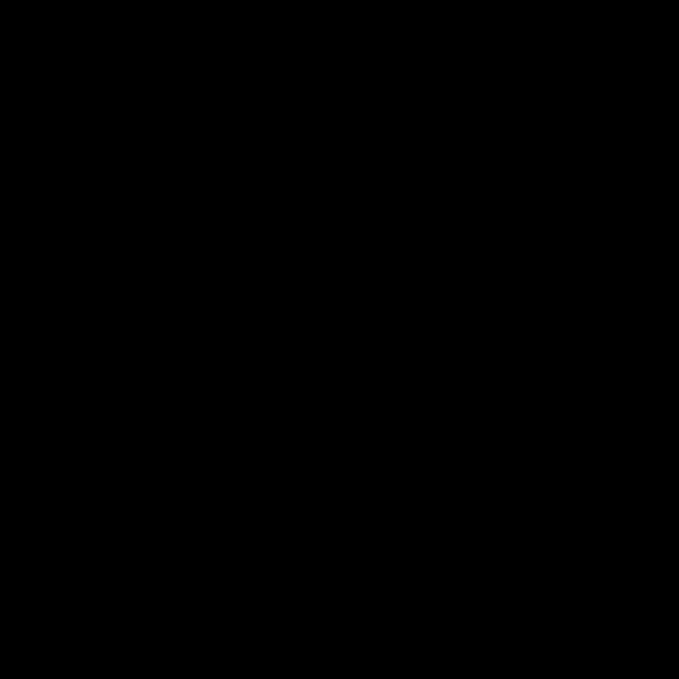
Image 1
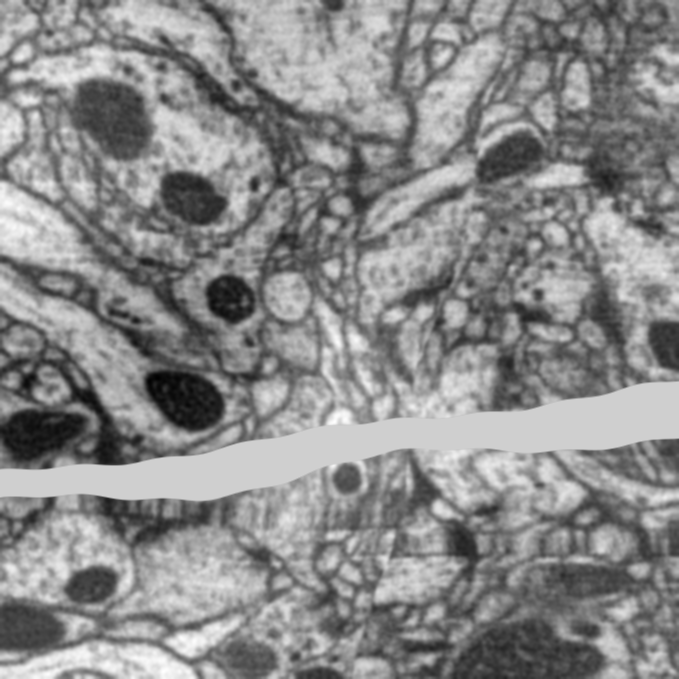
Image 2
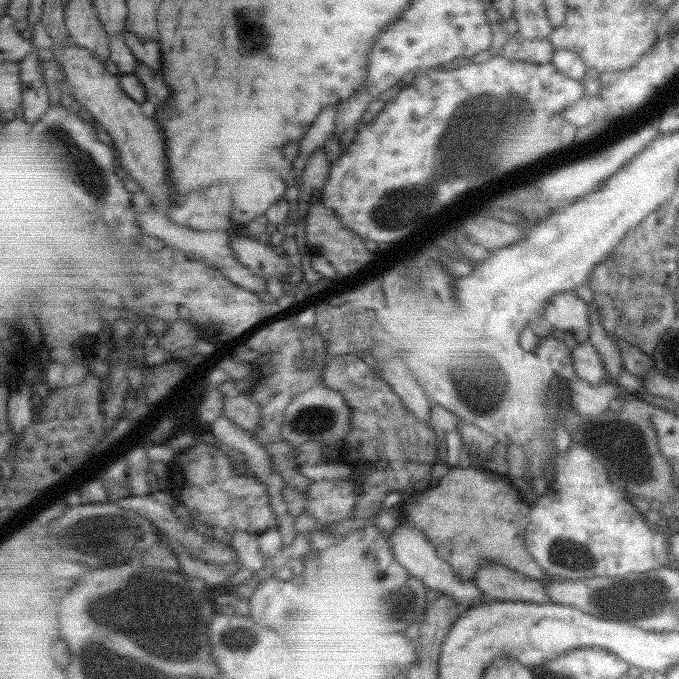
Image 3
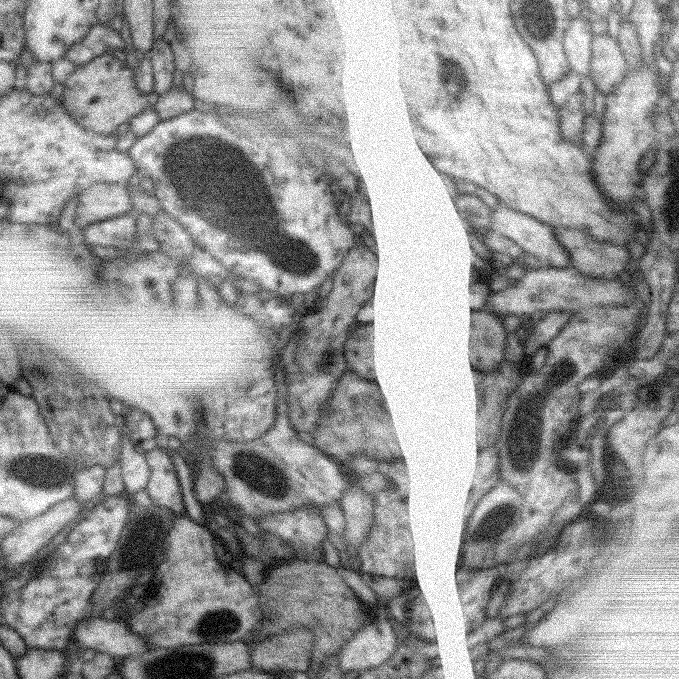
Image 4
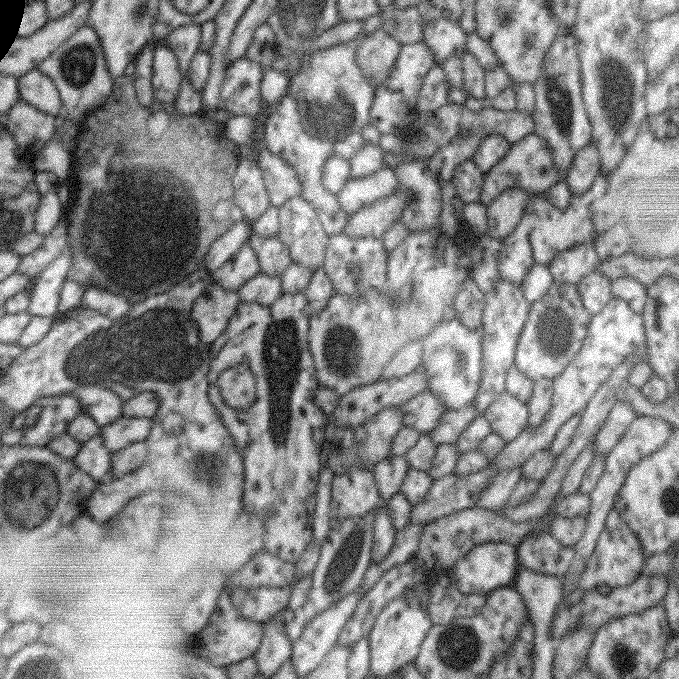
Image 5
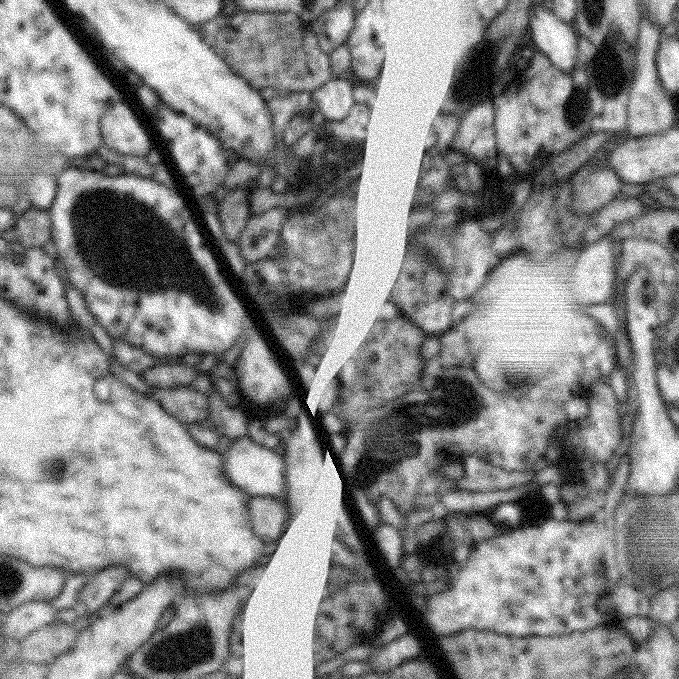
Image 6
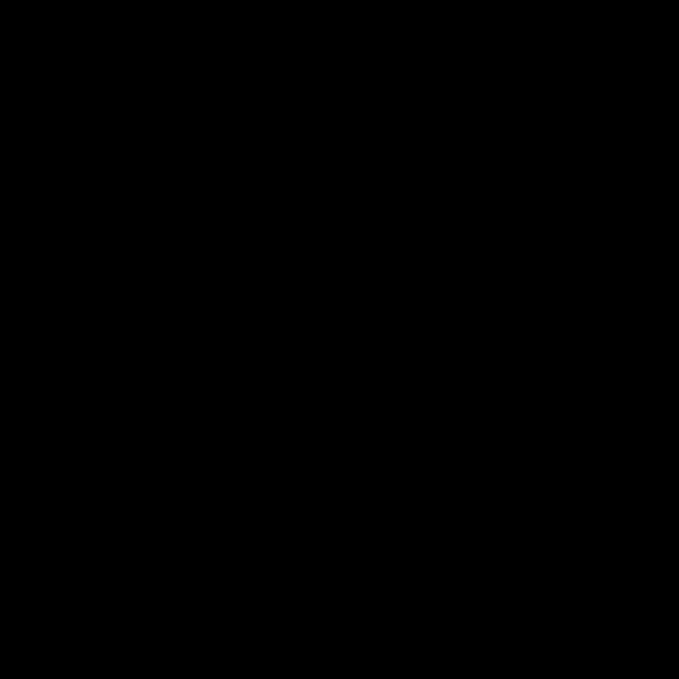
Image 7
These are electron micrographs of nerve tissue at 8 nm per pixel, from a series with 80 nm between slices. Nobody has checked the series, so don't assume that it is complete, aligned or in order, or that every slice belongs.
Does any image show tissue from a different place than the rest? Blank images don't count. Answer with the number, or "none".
5

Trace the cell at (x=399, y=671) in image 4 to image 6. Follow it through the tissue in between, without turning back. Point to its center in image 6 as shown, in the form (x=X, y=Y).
(x=636, y=251)

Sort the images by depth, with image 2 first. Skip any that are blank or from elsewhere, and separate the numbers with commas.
2, 3, 4, 6

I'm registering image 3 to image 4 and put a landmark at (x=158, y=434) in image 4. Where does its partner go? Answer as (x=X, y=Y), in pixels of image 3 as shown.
(x=539, y=318)

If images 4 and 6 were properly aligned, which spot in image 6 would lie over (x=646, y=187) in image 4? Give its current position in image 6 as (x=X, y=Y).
(x=188, y=601)

